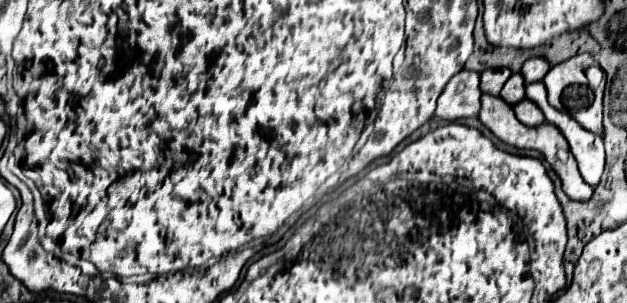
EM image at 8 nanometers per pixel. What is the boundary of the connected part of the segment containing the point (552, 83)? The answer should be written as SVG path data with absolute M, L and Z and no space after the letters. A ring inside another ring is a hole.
M575 55L563 63L553 65L543 83L547 87L549 101L555 109L563 113L567 111L579 125L583 125L591 133L603 135L603 91L607 77L601 65L591 55Z

